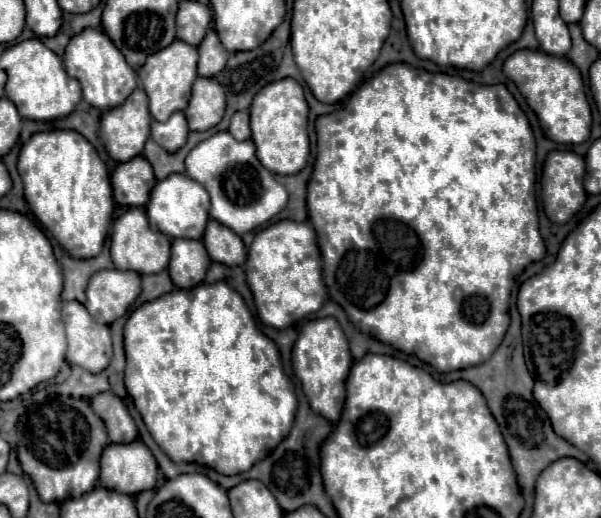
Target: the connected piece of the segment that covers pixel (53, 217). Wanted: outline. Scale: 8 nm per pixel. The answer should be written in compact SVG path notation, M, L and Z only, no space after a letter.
M76 130L36 132L20 148L18 172L30 210L56 242L74 258L98 256L112 222L114 200L108 168L94 146Z

